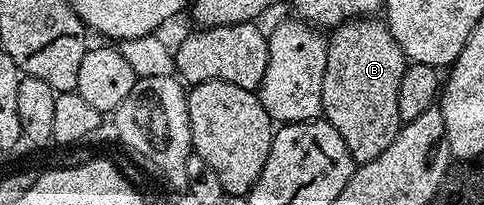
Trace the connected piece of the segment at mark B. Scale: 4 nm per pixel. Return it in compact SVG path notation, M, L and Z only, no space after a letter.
M379 18L345 20L330 33L327 42L325 82L321 82L322 115L341 134L356 165L373 162L393 146L401 121L397 114L397 89L408 59Z

